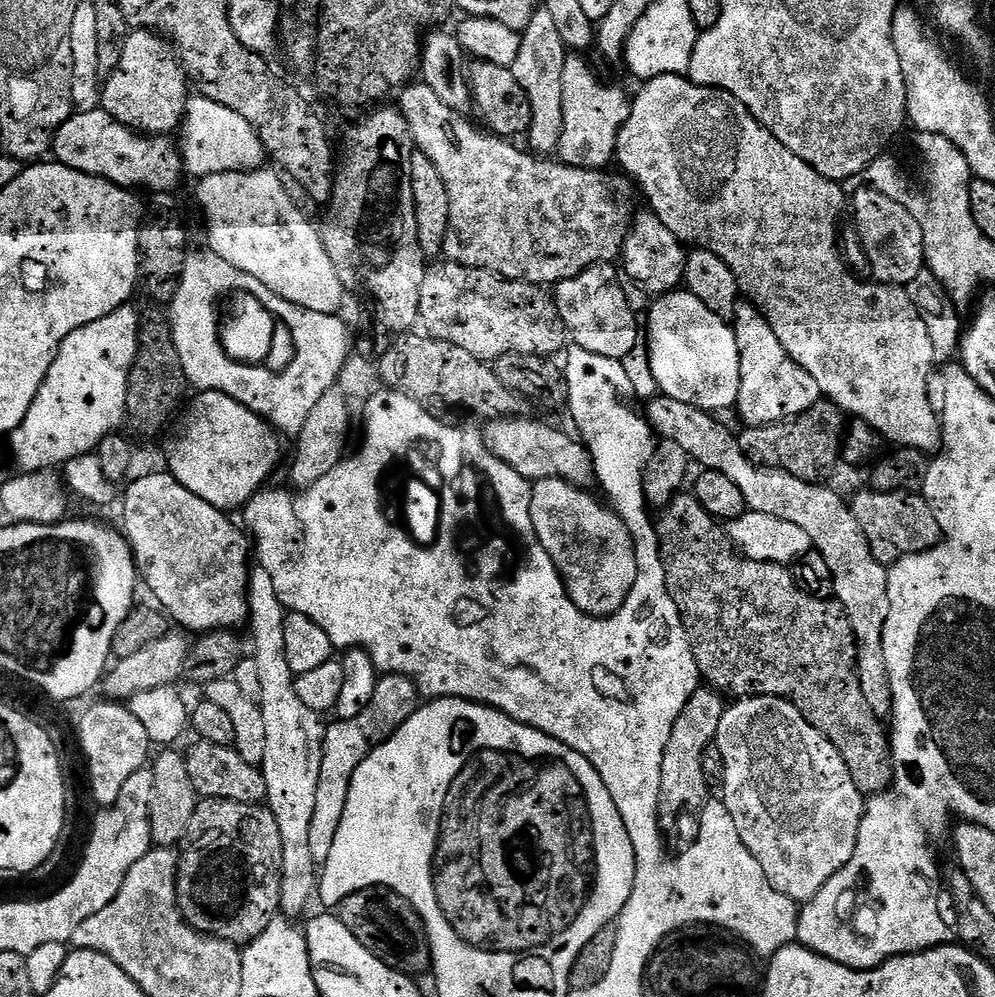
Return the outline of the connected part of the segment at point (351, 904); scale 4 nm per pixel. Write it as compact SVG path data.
M382 887L363 888L338 905L338 915L354 938L386 966L411 978L420 978L431 969L432 948L422 918L396 893Z

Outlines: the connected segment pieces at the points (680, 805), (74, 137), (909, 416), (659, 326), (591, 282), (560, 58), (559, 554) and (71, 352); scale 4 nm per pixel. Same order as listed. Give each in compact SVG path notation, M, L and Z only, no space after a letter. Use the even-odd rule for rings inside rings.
M701 686L678 714L678 722L670 730L670 738L666 738L666 750L658 762L658 814L661 829L668 830L672 820L680 816L680 812L699 813L709 803L708 788L710 781L702 774L702 758L704 751L713 747L718 734L718 722L722 722L722 714L726 707L725 697L715 688Z
M103 107L73 111L71 118L62 122L62 126L52 138L51 155L55 163L64 164L70 170L109 180L129 190L149 188L152 192L172 192L179 186L180 176L185 175L184 157L177 141L175 144L168 136L150 136L135 132L125 124L119 124Z
M684 74L659 76L647 81L641 88L644 89L632 100L630 118L626 118L618 134L615 163L624 167L621 168L623 175L627 176L639 191L640 188L644 191L649 204L647 207L652 215L660 219L662 226L674 233L681 244L693 249L705 248L710 254L718 254L718 258L722 258L722 262L730 266L747 303L760 309L766 322L770 322L770 330L774 330L778 342L786 346L786 354L790 354L790 358L794 358L794 362L798 362L798 366L802 366L802 370L806 370L806 374L810 374L810 378L818 382L821 397L837 404L845 414L855 414L866 421L887 443L889 440L892 446L913 448L925 454L939 453L942 447L942 420L934 410L930 410L928 397L928 379L932 377L935 365L929 331L908 297L907 287L879 282L867 284L866 281L848 273L848 268L840 257L840 248L836 245L840 240L840 219L843 218L844 212L846 216L846 196L844 200L844 192L840 189L843 187L837 181L818 174L818 170L798 158L798 154L786 150L786 146L782 146L782 142L778 142L778 138L774 138L770 130L762 127L754 118L754 114L750 114L750 110L728 92L698 86Z
M677 290L674 292L666 292L662 296L655 297L651 301L652 309L648 312L648 328L646 324L646 344L648 340L648 368L650 371L650 378L657 386L659 395L669 396L674 398L677 402L686 402L686 406L698 406L704 412L713 414L721 414L727 408L730 410L736 408L738 402L738 390L740 389L740 355L738 354L738 342L736 335L732 329L732 324L729 321L718 318L718 314L714 314L714 310L706 310L706 306L702 306L702 302L695 296L694 293L687 290Z
M601 264L563 280L555 285L554 299L567 335L575 347L590 350L590 354L602 354L602 358L627 361L636 343L639 340L641 343L642 328L636 325L636 312L620 285L621 273L614 269L612 264Z
M537 7L530 18L530 26L523 30L518 58L511 66L514 78L518 78L522 90L526 90L526 98L530 98L532 125L528 127L526 140L532 143L531 151L536 154L555 153L562 138L562 66L565 59L562 34L558 34L550 10Z
M538 480L532 484L532 497L530 498L530 518L534 522L534 530L538 534L538 538L542 542L542 546L546 550L546 554L550 554L550 558L554 562L554 566L558 570L558 574L564 583L564 590L574 602L574 606L578 606L578 610L582 610L588 616L612 616L626 602L626 598L630 594L630 590L634 590L634 582L638 574L638 562L636 561L636 541L633 533L620 521L620 517L607 503L595 500L583 487L571 484L565 480Z
M125 306L114 310L114 314L106 314L106 318L98 318L98 322L90 322L90 326L74 330L74 334L62 342L58 358L54 358L54 366L50 366L50 374L46 374L46 382L42 382L38 398L34 398L22 426L10 433L12 456L21 473L59 469L70 462L70 458L95 453L102 438L113 435L112 412L128 415L128 379L136 361L141 323L142 316L132 306Z

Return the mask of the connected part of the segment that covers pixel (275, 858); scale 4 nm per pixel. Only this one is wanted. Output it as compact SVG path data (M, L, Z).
M201 799L183 848L176 869L176 901L194 930L247 946L281 915L282 834L266 806Z

